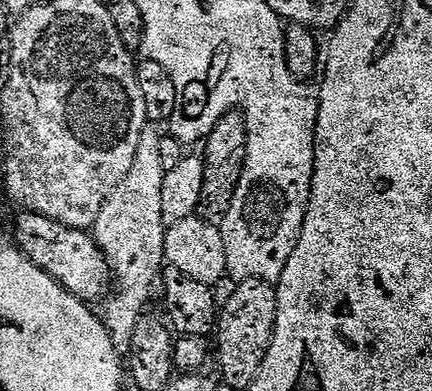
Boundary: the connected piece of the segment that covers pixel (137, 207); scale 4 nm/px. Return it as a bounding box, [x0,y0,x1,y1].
[93,150,168,353]

